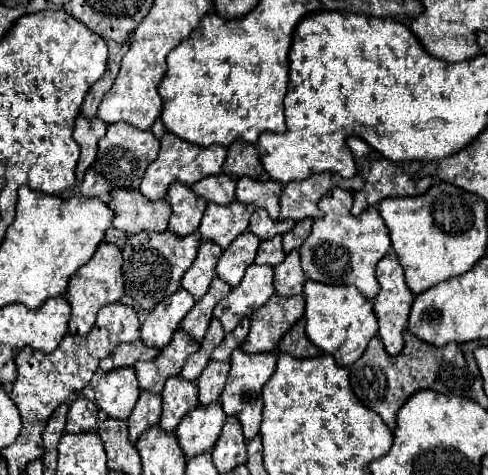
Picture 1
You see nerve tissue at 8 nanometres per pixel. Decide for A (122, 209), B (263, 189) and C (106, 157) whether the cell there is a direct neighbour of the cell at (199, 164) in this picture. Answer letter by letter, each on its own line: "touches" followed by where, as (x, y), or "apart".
A: touches (147, 197)
B: apart
C: touches (149, 163)

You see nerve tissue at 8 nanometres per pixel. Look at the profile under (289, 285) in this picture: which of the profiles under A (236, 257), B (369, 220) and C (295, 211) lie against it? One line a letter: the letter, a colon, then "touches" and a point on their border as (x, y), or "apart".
A: apart
B: touches (300, 264)
C: apart

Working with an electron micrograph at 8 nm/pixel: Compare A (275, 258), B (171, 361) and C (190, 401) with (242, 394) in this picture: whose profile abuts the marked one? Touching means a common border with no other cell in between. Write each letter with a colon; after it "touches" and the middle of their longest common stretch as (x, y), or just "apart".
A: apart
B: apart
C: apart

